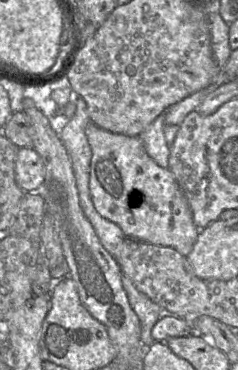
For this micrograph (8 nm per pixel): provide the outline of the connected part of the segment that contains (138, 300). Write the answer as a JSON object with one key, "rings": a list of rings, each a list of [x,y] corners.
{"rings":[[[124,274],[122,275],[121,281],[130,306],[140,321],[141,342],[144,346],[151,346],[156,342],[151,336],[151,330],[162,317],[162,307],[140,292],[134,286],[133,282]]]}

